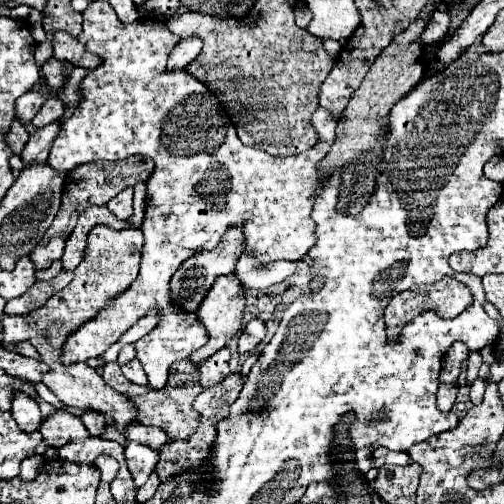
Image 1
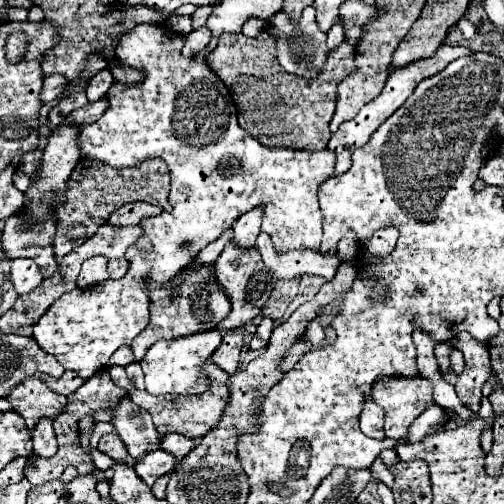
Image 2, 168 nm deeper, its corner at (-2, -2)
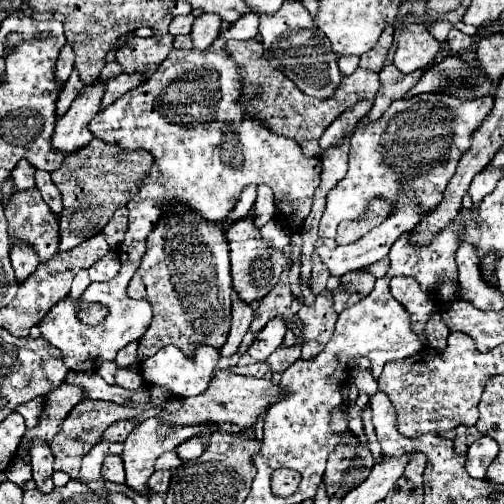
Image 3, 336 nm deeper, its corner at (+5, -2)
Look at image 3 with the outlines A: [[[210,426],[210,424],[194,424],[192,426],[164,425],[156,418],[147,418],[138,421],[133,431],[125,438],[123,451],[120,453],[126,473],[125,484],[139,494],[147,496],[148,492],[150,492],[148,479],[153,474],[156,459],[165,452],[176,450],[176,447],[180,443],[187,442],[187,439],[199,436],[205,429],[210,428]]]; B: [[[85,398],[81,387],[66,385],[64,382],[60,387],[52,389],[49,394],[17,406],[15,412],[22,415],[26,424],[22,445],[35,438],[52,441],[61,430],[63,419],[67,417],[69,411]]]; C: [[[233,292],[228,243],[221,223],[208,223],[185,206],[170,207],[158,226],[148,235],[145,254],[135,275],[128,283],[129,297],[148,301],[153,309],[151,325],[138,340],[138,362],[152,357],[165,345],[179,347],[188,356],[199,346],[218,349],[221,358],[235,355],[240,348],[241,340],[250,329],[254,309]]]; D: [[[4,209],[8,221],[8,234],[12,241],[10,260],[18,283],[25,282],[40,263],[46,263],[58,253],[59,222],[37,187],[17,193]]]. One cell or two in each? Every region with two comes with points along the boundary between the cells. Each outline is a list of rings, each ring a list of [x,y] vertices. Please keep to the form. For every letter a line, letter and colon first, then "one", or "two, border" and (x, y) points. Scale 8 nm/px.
A: one
B: two, border (42, 397), (41, 411), (38, 414), (36, 424), (26, 428)
C: two, border (233, 293), (231, 295), (229, 329), (220, 349)
D: two, border (12, 242), (24, 241), (35, 252), (40, 262)

